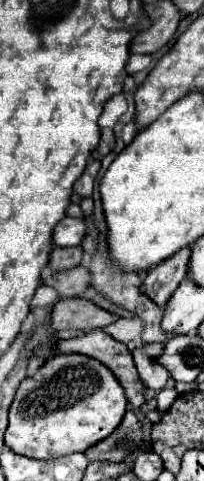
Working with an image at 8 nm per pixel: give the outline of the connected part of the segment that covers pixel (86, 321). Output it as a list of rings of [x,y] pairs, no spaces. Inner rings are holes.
[[[60,299],[52,309],[52,329],[92,331],[114,323],[116,317],[86,299]]]

